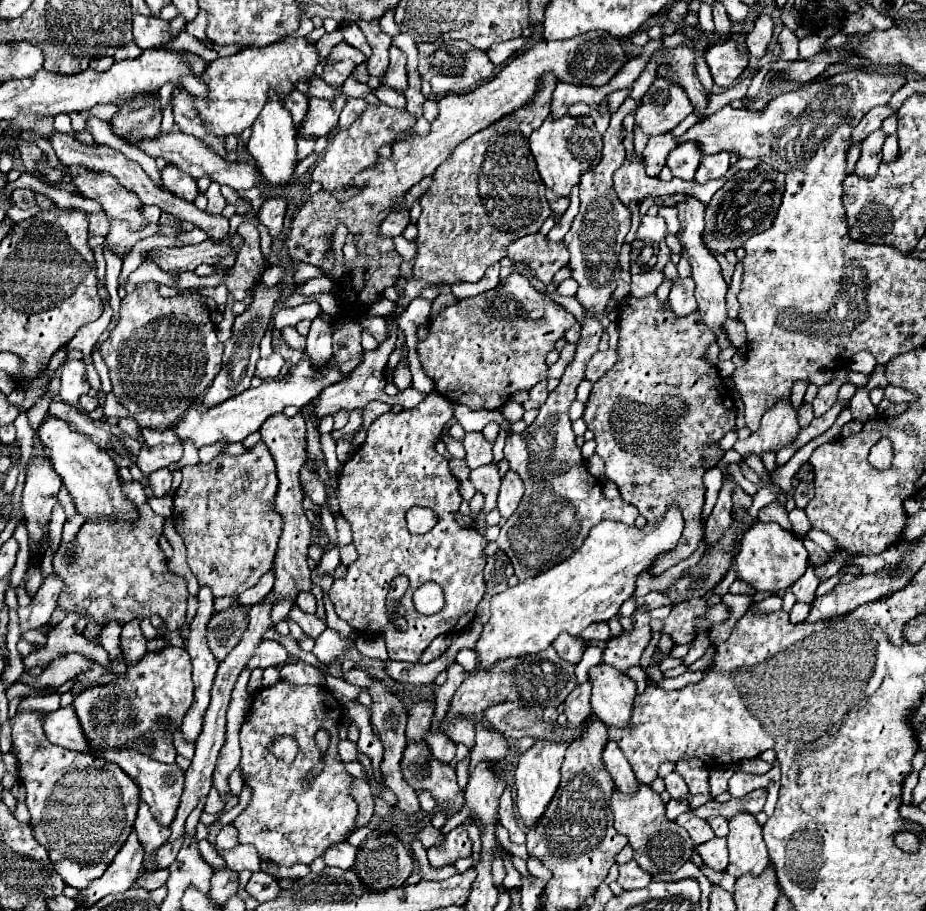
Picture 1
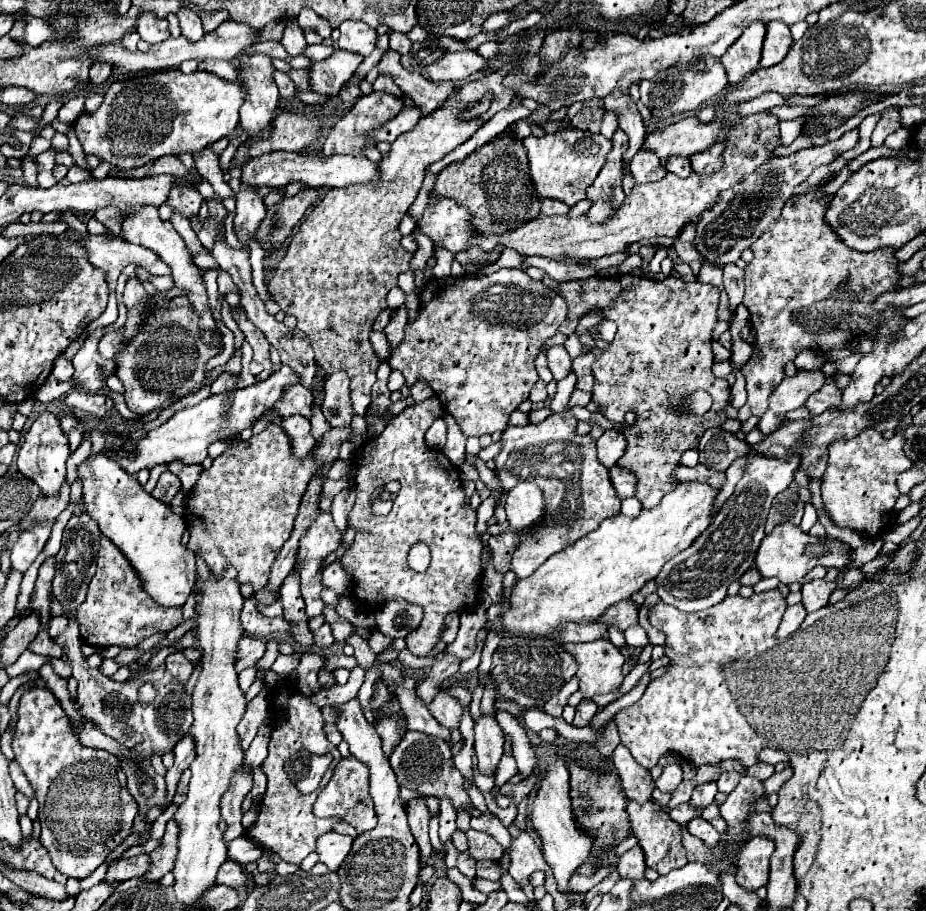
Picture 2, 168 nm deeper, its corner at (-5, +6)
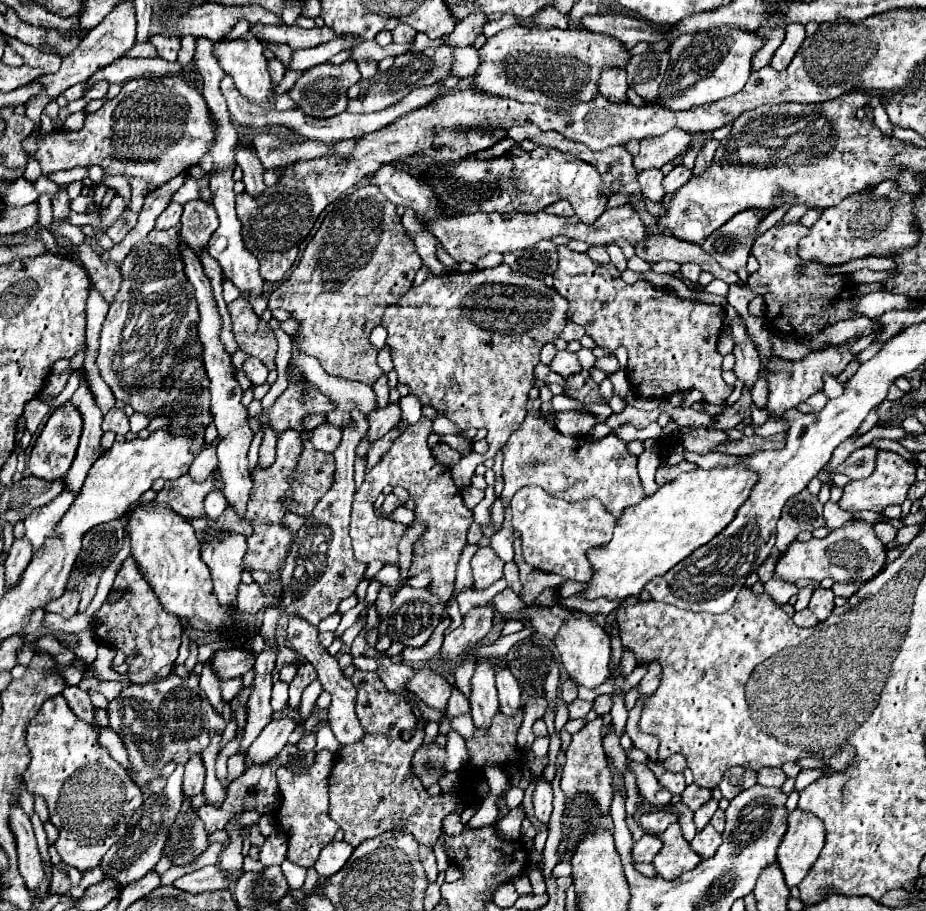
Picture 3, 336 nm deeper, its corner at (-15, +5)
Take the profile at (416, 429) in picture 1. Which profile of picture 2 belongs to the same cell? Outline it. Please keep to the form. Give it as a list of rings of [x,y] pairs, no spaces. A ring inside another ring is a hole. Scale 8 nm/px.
[[[432,396],[424,402],[408,406],[404,412],[390,416],[386,422],[386,428],[380,436],[368,440],[362,444],[354,454],[354,490],[356,490],[356,502],[348,516],[348,524],[356,528],[356,538],[352,546],[346,550],[346,554],[340,558],[340,564],[344,572],[352,576],[354,594],[359,603],[376,611],[388,600],[400,596],[402,600],[410,604],[420,604],[424,608],[424,618],[418,628],[410,630],[406,636],[406,648],[416,656],[428,656],[434,646],[440,642],[444,632],[444,618],[450,612],[460,610],[472,610],[478,604],[478,592],[480,592],[480,578],[482,578],[482,564],[480,564],[480,552],[482,552],[482,538],[476,532],[476,510],[466,506],[464,486],[460,480],[458,468],[446,458],[444,452],[432,450],[424,442],[426,430],[432,426],[436,418],[444,416],[444,408],[438,400],[438,396]],[[396,480],[400,482],[400,492],[394,500],[392,512],[388,516],[376,516],[370,510],[370,498],[378,488],[382,488],[386,482]],[[422,542],[432,552],[432,562],[428,572],[418,574],[408,566],[408,552],[410,548]]]

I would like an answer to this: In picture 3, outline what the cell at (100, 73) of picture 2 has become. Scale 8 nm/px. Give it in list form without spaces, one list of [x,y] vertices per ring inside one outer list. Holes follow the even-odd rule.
[[[98,81],[98,83],[94,83],[94,85],[90,87],[90,91],[86,93],[86,99],[88,99],[88,101],[92,101],[92,99],[102,99],[102,97],[106,95],[106,91],[108,91],[108,81]]]

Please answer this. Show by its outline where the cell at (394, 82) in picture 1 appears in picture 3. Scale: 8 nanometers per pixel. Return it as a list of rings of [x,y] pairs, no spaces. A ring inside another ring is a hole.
[[[400,23],[396,29],[392,29],[392,37],[394,37],[396,43],[410,43],[416,37],[416,29],[412,29],[410,25]]]

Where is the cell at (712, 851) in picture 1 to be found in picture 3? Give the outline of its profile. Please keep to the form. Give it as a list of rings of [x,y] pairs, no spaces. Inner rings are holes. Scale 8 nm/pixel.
[[[794,809],[788,817],[788,833],[778,849],[778,863],[786,877],[786,885],[798,885],[810,865],[824,847],[824,823],[802,809]]]

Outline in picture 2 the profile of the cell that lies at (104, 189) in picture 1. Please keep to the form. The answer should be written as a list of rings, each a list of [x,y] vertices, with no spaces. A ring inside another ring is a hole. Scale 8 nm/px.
[[[142,206],[138,212],[134,214],[124,214],[122,220],[120,220],[120,226],[122,226],[122,234],[128,242],[134,242],[134,244],[140,244],[140,246],[146,246],[146,248],[152,248],[154,252],[158,252],[158,256],[162,256],[162,260],[166,260],[166,264],[170,264],[172,268],[172,278],[176,282],[178,288],[182,290],[188,290],[188,298],[190,298],[190,304],[194,310],[200,312],[200,326],[202,326],[202,338],[210,340],[210,334],[216,330],[216,324],[214,324],[214,318],[208,310],[208,302],[206,302],[206,288],[204,288],[204,282],[202,282],[202,276],[198,272],[198,268],[192,264],[192,256],[190,256],[190,250],[186,248],[182,236],[174,230],[174,226],[170,222],[164,222],[160,216],[158,216],[158,210],[154,206]]]

